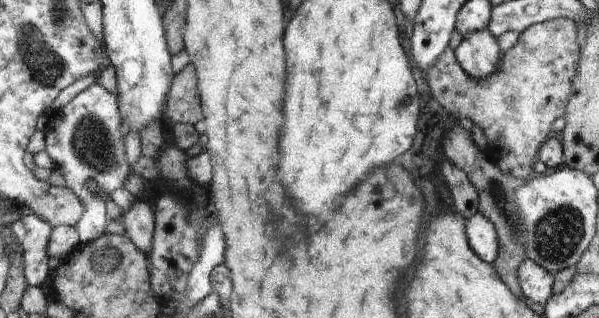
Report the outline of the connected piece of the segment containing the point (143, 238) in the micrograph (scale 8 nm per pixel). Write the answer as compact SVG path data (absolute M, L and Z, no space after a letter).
M144 198L135 200L121 216L121 220L130 240L142 252L150 252L153 247L153 232L156 230L156 213L152 201Z

